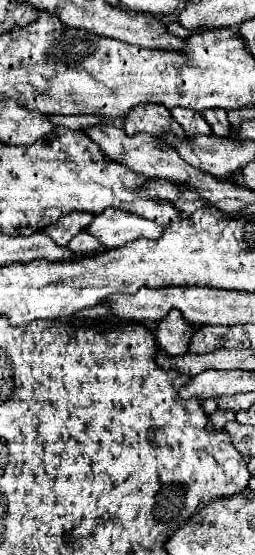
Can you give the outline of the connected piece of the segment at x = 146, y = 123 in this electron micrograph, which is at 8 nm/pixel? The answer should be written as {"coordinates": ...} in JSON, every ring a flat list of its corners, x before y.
{"coordinates":[[140,105,132,111,132,115,126,117,126,125,124,131,128,135,136,135,136,133,148,133,152,137,164,137,166,133,174,133,178,139,186,139,186,133,182,129,182,125,178,125,170,111,164,105]]}

